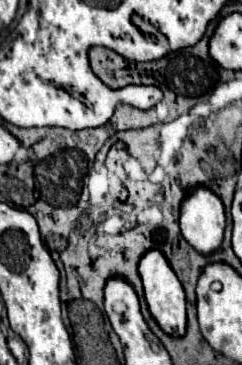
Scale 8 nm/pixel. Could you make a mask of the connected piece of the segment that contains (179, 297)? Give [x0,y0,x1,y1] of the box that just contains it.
[140,250,186,336]

